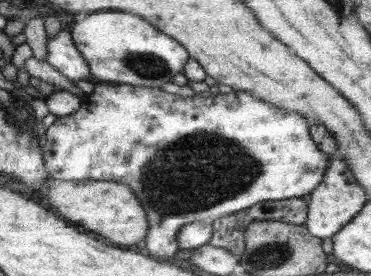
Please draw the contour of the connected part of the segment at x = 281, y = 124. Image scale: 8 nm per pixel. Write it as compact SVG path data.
M94 82L94 90L90 94L82 97L83 104L74 113L66 117L58 117L57 120L47 129L46 135L42 137L40 150L43 151L44 162L46 163L48 174L55 179L65 181L81 180L101 180L124 183L132 188L135 194L143 203L144 210L147 211L151 226L146 236L146 248L152 256L158 260L171 260L179 252L176 236L180 233L180 228L204 220L211 222L216 218L224 218L236 212L241 212L251 208L252 205L264 200L284 200L288 198L307 198L316 187L323 181L324 173L331 164L332 156L324 154L319 148L319 144L312 138L310 124L303 118L302 114L296 114L290 110L284 110L274 106L272 103L264 102L262 98L256 98L254 94L248 94L244 90L230 93L217 93L194 95L183 97L168 93L160 87L148 88L142 86L132 86L128 84L112 84Z

